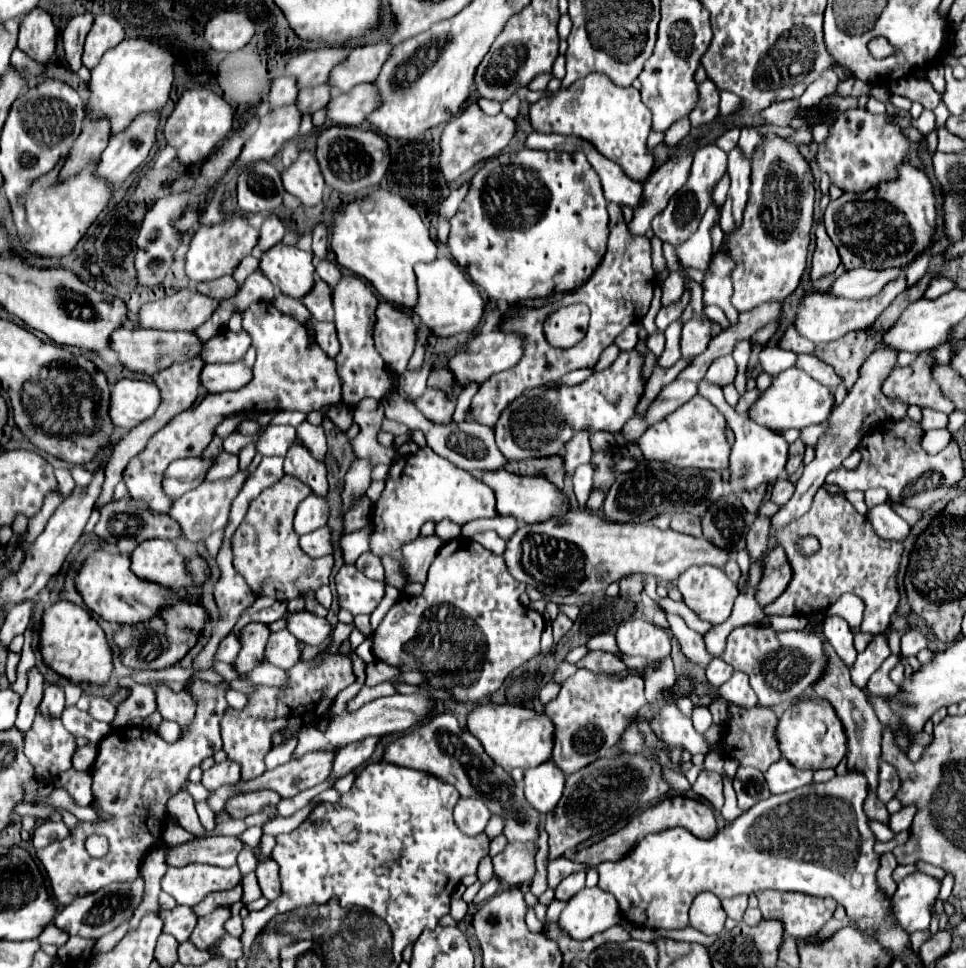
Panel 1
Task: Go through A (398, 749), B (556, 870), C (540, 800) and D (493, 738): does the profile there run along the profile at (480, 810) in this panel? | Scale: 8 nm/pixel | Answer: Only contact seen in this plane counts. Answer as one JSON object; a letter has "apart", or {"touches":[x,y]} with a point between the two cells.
{"A":{"touches":[481,799]},"B":"apart","C":"apart","D":"apart"}

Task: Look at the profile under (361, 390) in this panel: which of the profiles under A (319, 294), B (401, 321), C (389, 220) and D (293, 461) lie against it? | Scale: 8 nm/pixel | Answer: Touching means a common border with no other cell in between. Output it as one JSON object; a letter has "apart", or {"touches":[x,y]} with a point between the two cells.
{"A":{"touches":[333,306]},"B":{"touches":[374,341]},"C":{"touches":[364,280]},"D":"apart"}

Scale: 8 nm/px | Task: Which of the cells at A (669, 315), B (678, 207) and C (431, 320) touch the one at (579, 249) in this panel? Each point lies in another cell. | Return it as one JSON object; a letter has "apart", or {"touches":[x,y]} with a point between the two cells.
{"A":"apart","B":"apart","C":{"touches":[471,280]}}

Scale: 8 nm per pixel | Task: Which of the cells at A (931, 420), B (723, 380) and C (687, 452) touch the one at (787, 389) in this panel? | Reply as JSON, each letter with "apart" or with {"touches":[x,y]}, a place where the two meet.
{"A":"apart","B":"apart","C":"apart"}

